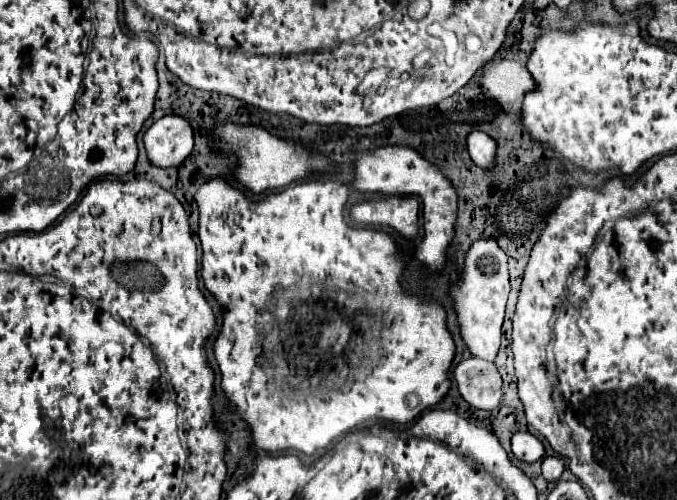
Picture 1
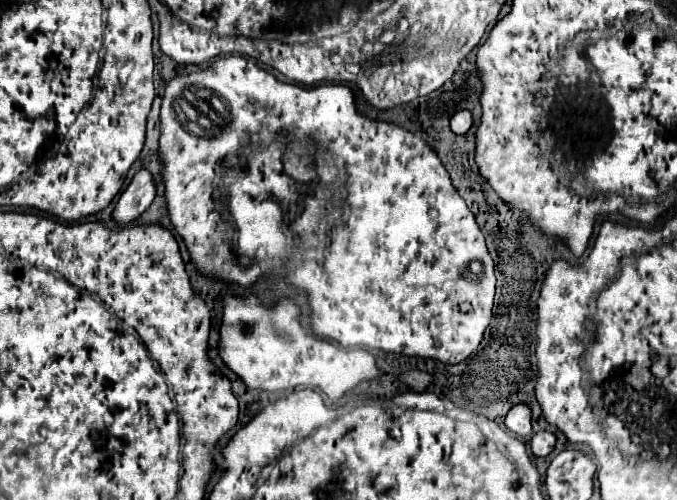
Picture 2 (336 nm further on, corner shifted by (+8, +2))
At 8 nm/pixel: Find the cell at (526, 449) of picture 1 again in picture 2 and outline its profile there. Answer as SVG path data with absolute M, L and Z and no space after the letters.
M516 404L506 416L506 426L516 436L530 438L532 436L532 424L530 424L530 410L528 410L528 406L526 404Z

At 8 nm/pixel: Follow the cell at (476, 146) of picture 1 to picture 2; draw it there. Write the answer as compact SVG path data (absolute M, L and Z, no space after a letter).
M460 110L450 120L454 134L466 134L472 128L472 114L468 110Z

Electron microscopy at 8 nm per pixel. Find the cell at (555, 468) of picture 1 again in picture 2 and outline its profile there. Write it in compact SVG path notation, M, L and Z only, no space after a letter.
M548 430L534 434L530 440L530 448L532 448L532 454L536 458L546 458L554 450L554 446L556 446L556 436Z

